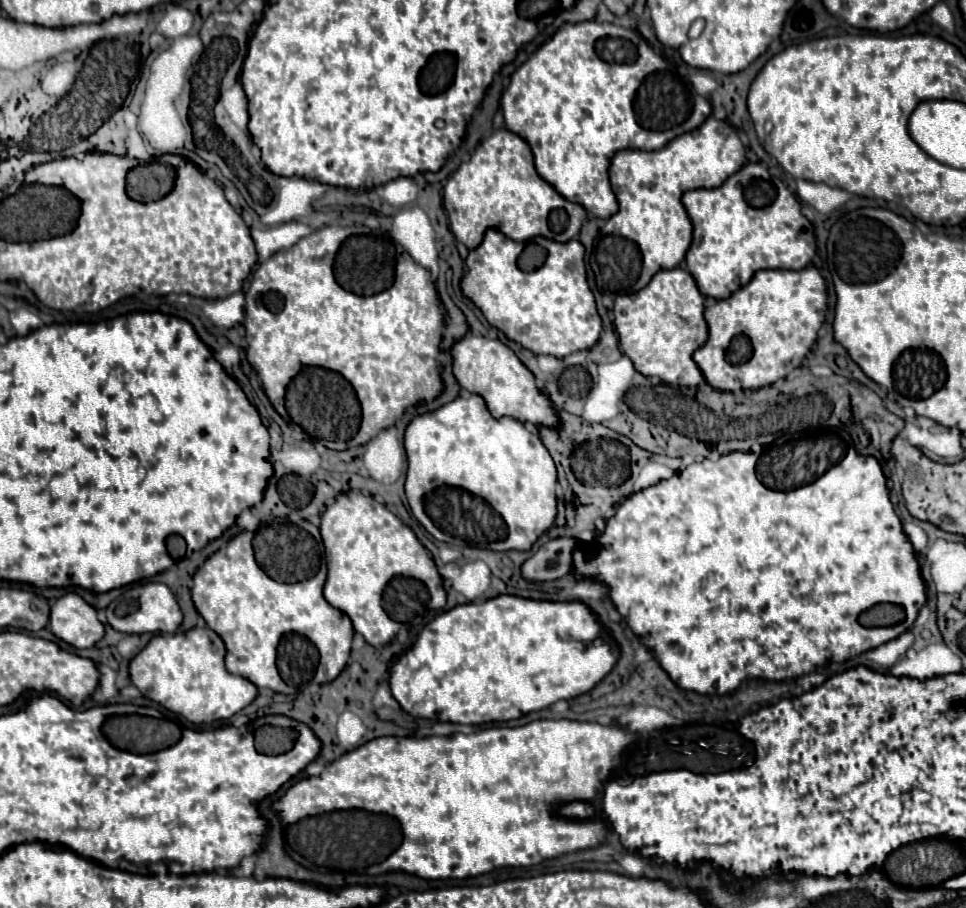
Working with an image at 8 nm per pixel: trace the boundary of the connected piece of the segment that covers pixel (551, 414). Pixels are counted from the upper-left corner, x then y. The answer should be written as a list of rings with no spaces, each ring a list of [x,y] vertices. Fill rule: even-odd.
[[[465,335],[463,339],[457,339],[451,347],[453,357],[453,375],[459,381],[461,389],[467,389],[469,393],[477,393],[485,399],[485,405],[493,417],[513,417],[519,421],[529,421],[533,425],[557,425],[555,409],[547,395],[541,395],[541,391],[535,385],[535,377],[525,365],[517,359],[517,355],[503,345],[497,339],[489,337],[475,337]]]

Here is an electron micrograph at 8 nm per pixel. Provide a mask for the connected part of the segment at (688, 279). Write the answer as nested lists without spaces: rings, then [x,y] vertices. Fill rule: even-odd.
[[[669,269],[653,275],[651,283],[637,295],[619,295],[613,315],[619,343],[635,369],[645,377],[659,377],[675,387],[697,387],[703,381],[693,361],[693,351],[707,339],[707,323],[703,319],[703,301],[695,279],[687,269]]]

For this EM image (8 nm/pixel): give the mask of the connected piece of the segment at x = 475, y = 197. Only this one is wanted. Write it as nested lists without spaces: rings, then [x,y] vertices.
[[[497,129],[485,137],[469,161],[461,163],[449,177],[443,189],[443,207],[455,239],[467,249],[475,249],[487,229],[497,229],[513,241],[541,235],[565,243],[579,235],[581,223],[587,215],[581,205],[567,201],[543,177],[539,177],[529,145],[507,129]]]

